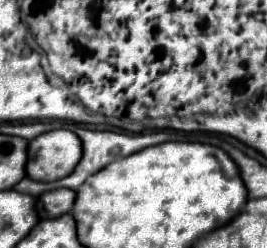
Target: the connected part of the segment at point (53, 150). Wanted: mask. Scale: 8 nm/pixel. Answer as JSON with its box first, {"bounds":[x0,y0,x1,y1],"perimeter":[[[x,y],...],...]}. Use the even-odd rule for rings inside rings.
{"bounds":[25,130,81,182],"perimeter":[[[51,130],[27,146],[25,172],[31,180],[53,182],[69,176],[81,158],[81,140],[69,130]]]}

